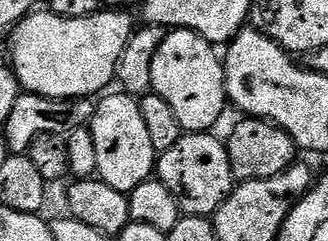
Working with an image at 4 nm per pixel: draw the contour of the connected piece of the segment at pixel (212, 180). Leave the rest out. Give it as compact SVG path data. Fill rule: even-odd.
M212 132L207 133L185 133L179 139L179 143L175 143L175 147L171 147L171 151L160 154L157 159L157 168L155 170L156 180L163 183L163 187L167 187L167 191L171 191L171 195L175 195L175 203L181 208L182 214L186 217L208 217L212 218L217 212L230 193L235 188L233 172L231 171L231 159L229 158L229 150L226 142L221 141Z

